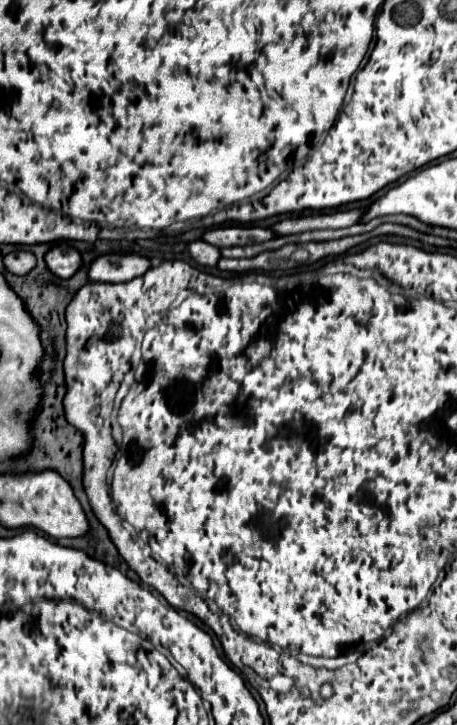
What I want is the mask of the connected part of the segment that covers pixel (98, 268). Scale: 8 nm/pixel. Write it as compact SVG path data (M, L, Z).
M103 254L89 268L89 280L93 282L129 282L143 276L151 268L151 262L139 254Z

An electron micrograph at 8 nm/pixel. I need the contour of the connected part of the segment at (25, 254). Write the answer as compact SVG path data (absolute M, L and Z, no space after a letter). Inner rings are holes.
M29 250L11 252L11 254L7 254L7 256L3 258L3 262L5 262L5 268L7 268L9 272L17 274L17 276L29 274L29 272L35 268L35 264L37 264L33 252L29 252Z

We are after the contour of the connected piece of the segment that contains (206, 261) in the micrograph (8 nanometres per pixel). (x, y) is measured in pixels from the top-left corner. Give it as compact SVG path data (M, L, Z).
M203 240L191 242L191 244L189 244L189 254L191 254L191 258L193 258L197 264L209 266L209 268L217 266L217 260L221 258L219 248L213 248L211 244L205 244Z

